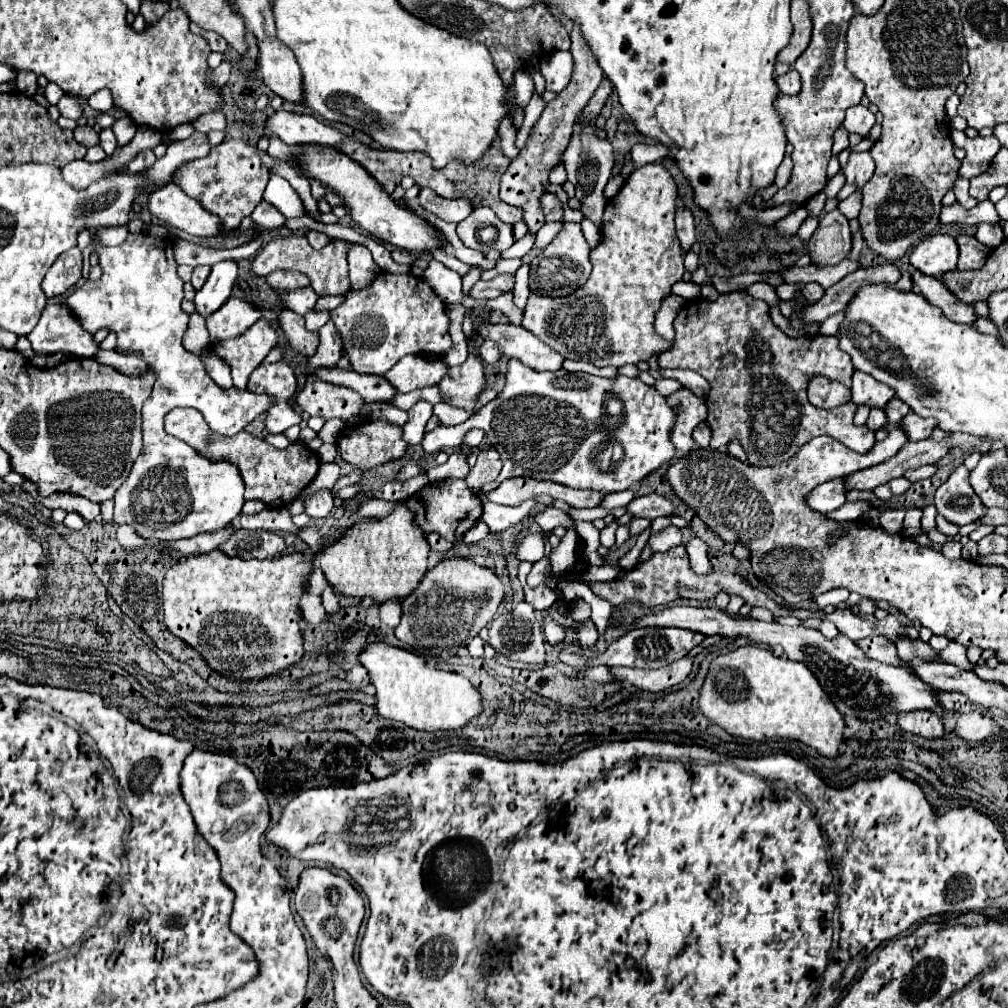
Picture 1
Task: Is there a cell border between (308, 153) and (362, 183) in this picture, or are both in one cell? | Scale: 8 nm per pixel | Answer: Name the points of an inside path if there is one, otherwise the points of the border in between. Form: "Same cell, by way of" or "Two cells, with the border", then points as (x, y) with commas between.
Same cell, by way of (319, 170)

